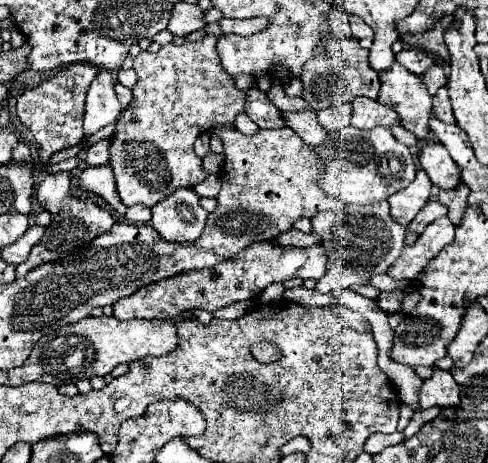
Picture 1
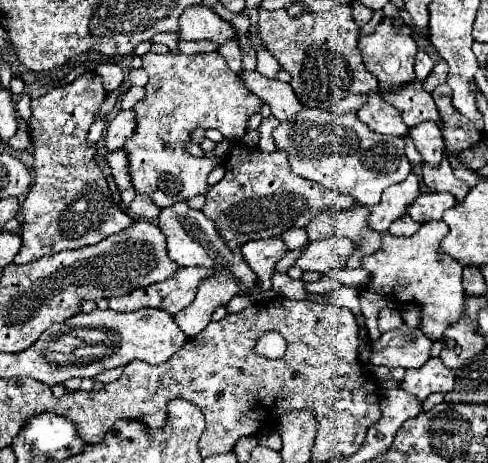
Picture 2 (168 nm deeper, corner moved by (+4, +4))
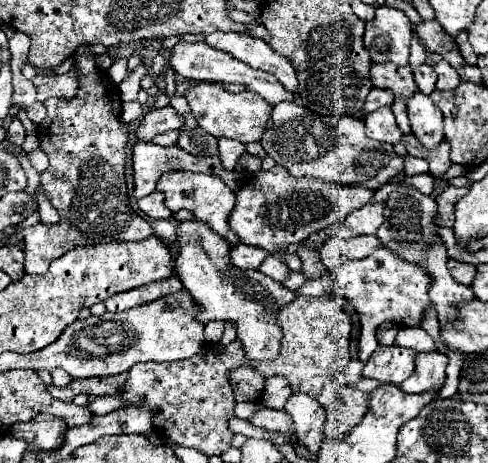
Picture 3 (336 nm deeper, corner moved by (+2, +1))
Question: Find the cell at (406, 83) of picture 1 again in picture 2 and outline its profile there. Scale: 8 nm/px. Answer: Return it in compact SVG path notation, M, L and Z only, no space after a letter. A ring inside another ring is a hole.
M384 17L380 21L380 25L376 27L376 31L370 37L360 37L358 43L360 43L360 53L364 59L364 65L380 81L380 93L398 91L400 87L406 87L408 83L412 83L416 79L412 67L414 67L414 57L416 57L418 47L416 47L410 27L404 27L402 31L394 31L392 21Z

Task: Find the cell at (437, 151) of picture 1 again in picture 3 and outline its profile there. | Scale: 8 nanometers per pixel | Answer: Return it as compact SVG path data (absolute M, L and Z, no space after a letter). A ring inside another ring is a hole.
M414 94L410 102L406 102L408 118L412 134L418 138L420 144L426 148L434 148L444 140L444 126L442 126L442 112L430 102L426 94Z

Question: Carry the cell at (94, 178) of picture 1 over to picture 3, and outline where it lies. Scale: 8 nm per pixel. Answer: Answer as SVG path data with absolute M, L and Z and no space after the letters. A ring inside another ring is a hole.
M136 142L134 146L134 180L136 180L136 188L134 188L134 196L136 198L144 198L150 192L154 192L158 178L170 170L190 170L190 172L206 172L206 174L214 174L218 176L232 192L238 192L242 186L242 176L238 172L228 172L222 168L222 162L218 156L192 156L186 150L178 148L178 146L158 146L152 142Z

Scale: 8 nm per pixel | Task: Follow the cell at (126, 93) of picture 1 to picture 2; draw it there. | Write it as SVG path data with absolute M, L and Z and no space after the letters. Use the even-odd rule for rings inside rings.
M130 87L120 95L120 109L132 109L134 103L138 103L144 97L142 87Z

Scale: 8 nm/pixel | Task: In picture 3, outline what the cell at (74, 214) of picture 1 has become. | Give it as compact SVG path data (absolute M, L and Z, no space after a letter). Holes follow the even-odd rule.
M90 44L80 46L74 52L74 66L80 66L80 86L74 98L52 96L44 102L48 116L38 126L38 138L42 150L46 152L50 166L42 172L40 186L48 194L52 206L60 212L62 220L58 224L34 224L24 230L24 252L26 252L26 270L28 274L44 274L52 260L60 258L76 246L106 244L106 242L140 242L154 236L148 220L132 210L128 188L126 188L126 148L130 142L130 126L120 118L122 102L118 96L118 86L110 80L108 72L98 68L96 54L90 50Z

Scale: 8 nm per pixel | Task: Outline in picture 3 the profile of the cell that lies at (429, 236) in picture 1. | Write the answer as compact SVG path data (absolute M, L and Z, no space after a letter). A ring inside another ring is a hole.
M384 246L362 260L344 262L334 272L334 284L330 286L330 292L334 296L346 298L360 318L360 360L362 362L366 362L378 346L376 328L380 324L394 322L400 326L420 326L424 308L430 304L428 286L430 286L430 276L420 266L400 260Z

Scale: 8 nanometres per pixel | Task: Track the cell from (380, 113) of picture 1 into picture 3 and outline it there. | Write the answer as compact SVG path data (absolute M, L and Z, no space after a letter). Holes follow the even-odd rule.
M390 108L374 110L374 114L368 114L364 118L364 124L366 124L366 136L372 140L396 144L402 138L402 132L400 132Z

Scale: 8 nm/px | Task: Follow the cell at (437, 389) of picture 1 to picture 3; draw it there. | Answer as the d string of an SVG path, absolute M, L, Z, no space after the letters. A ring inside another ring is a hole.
M440 352L418 354L418 362L414 362L414 374L402 382L402 390L406 394L420 394L432 388L440 388L444 384L444 370L448 364L448 356Z

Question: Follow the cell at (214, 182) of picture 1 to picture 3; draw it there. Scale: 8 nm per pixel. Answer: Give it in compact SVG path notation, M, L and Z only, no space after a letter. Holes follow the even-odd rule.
M220 138L220 160L222 166L226 166L226 170L234 170L238 158L246 152L246 146L228 138Z

